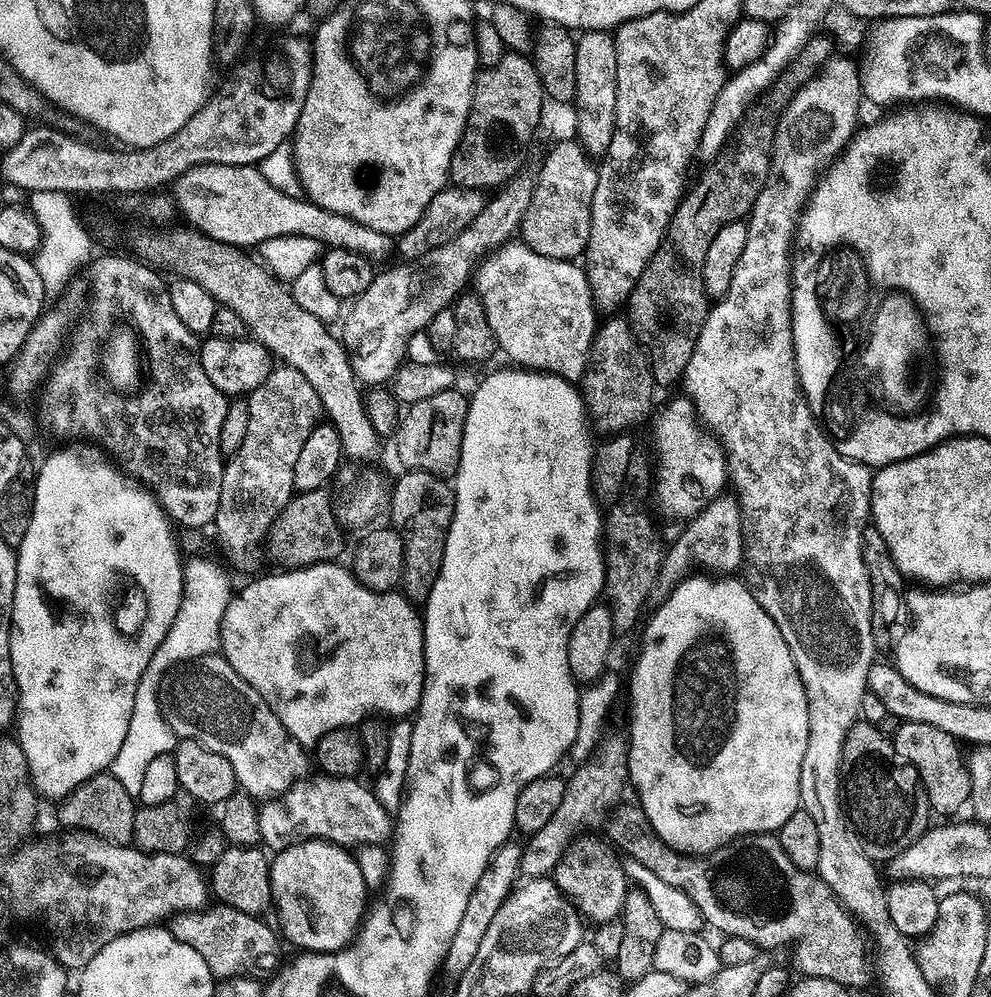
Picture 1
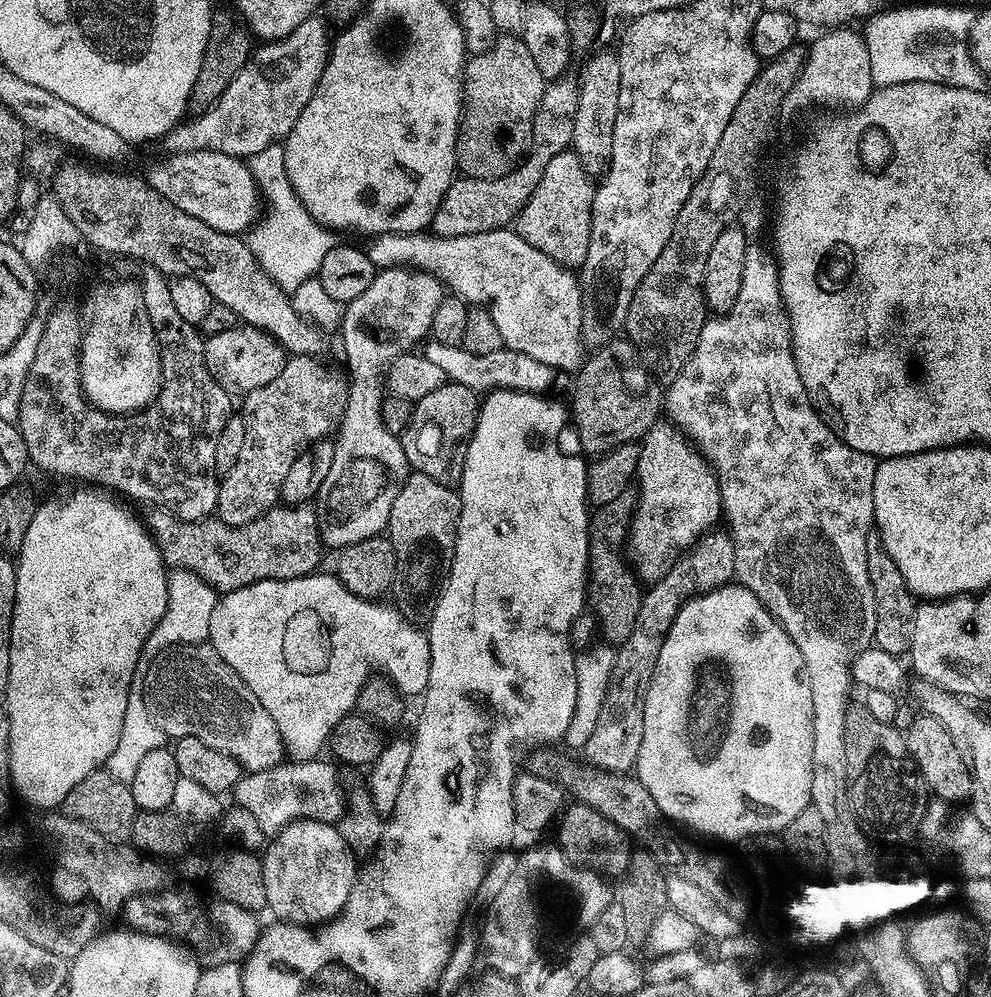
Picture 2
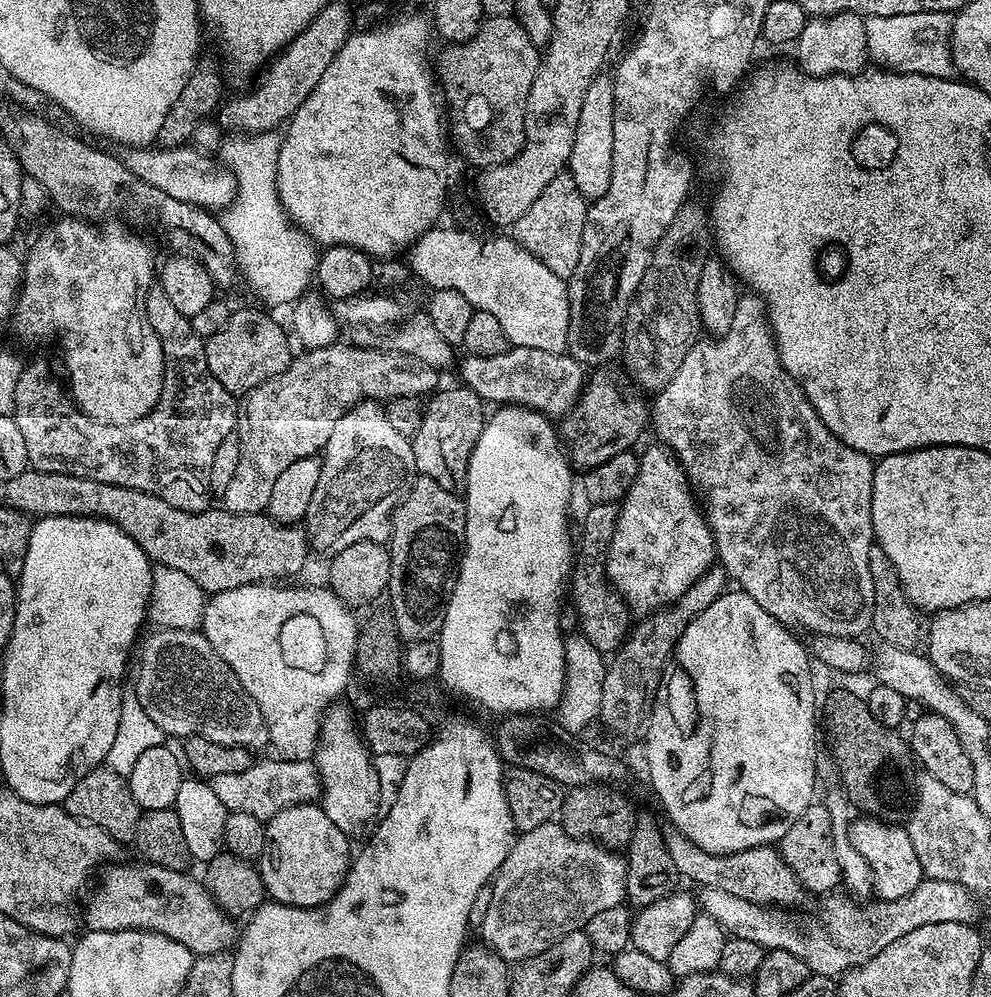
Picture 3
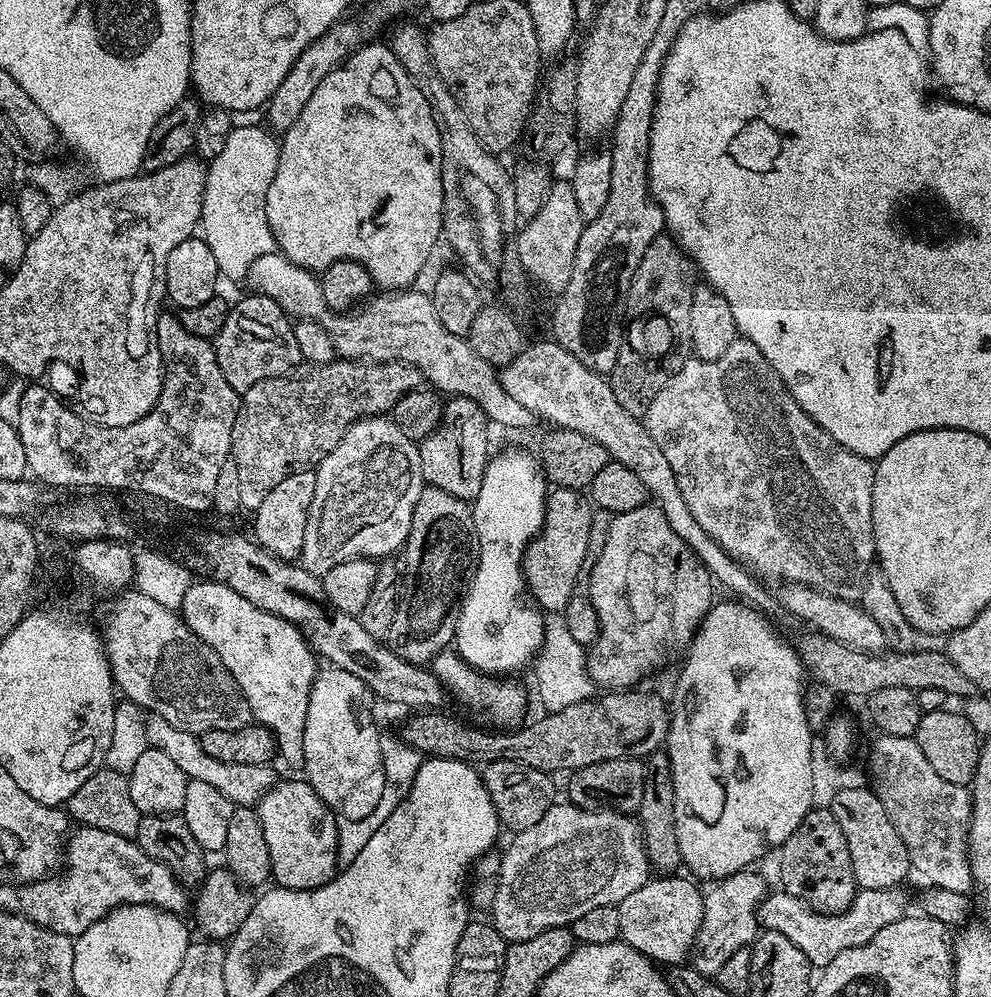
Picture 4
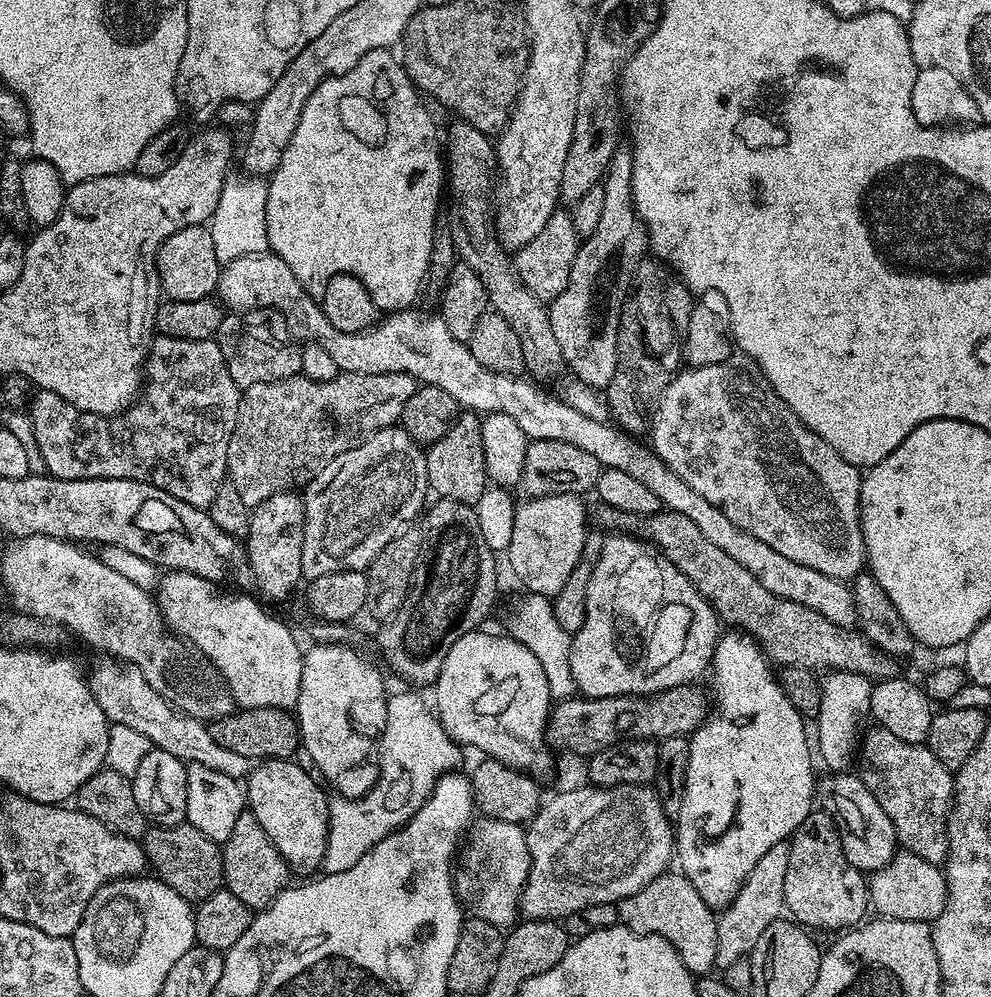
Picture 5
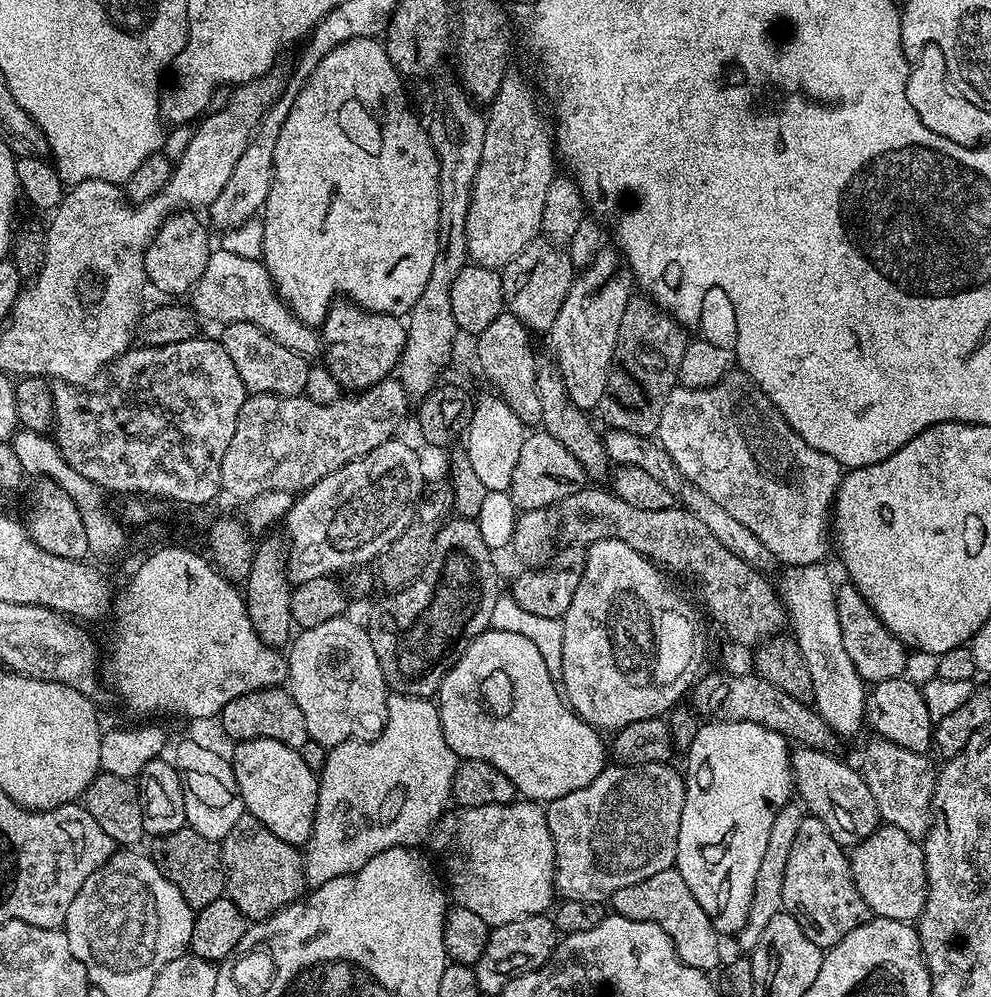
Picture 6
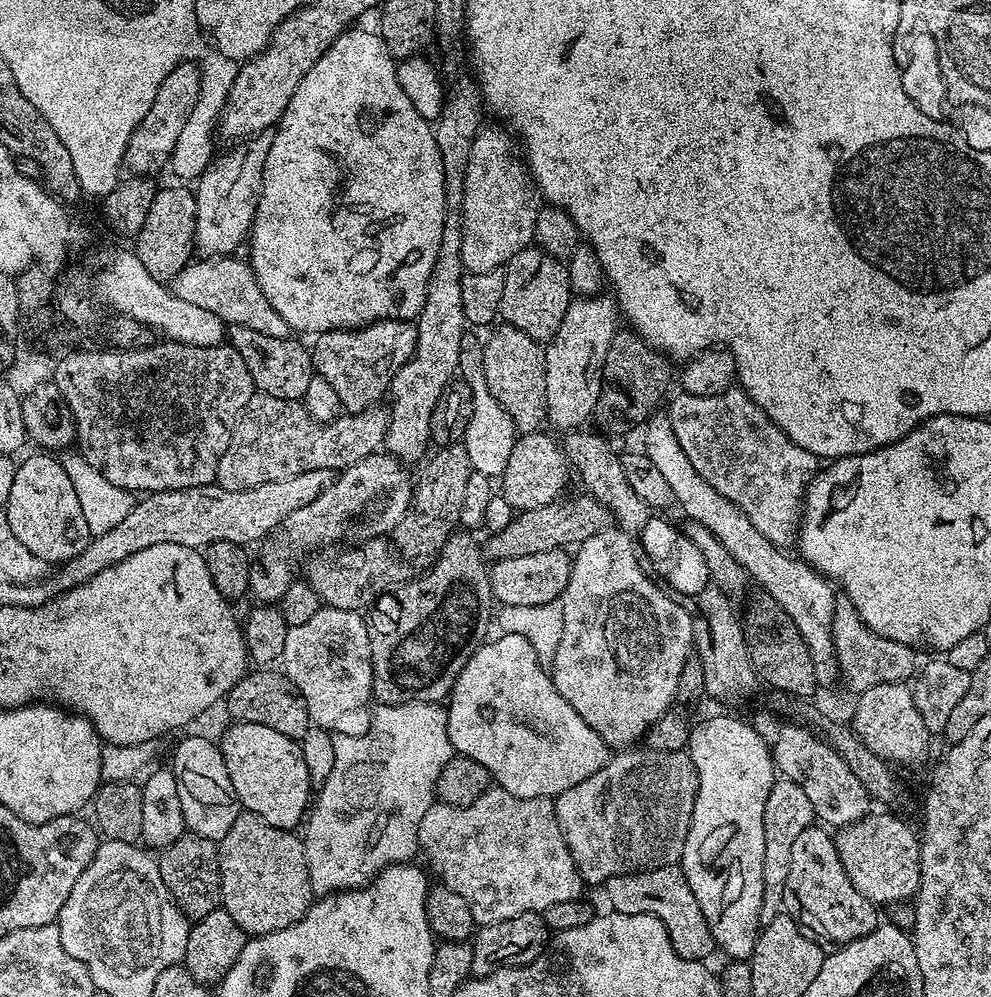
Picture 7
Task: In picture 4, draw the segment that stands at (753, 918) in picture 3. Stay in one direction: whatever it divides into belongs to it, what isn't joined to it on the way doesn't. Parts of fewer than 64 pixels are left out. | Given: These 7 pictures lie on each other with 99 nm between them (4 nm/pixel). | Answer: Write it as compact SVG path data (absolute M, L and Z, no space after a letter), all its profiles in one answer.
M859 889L852 905L844 912L816 912L798 898L794 898L783 890L773 891L765 896L760 904L758 920L769 932L786 934L802 954L812 964L813 969L823 970L838 954L844 950L857 948L868 944L878 930L890 926L895 920L901 920L906 915L906 908L893 891Z

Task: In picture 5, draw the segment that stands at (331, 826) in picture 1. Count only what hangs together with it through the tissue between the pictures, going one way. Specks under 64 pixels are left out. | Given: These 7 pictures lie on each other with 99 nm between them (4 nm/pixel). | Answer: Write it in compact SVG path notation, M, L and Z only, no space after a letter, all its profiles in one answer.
M100 658L92 668L92 676L87 677L88 689L94 694L98 706L102 706L109 722L131 726L133 730L138 730L138 734L146 734L153 748L166 750L166 754L174 754L174 758L188 764L210 766L210 770L218 770L218 774L226 774L236 781L247 777L250 761L242 754L234 754L234 750L218 746L218 742L210 738L205 721L190 718L167 704L135 668L128 666L120 669L115 666L120 667L111 659Z

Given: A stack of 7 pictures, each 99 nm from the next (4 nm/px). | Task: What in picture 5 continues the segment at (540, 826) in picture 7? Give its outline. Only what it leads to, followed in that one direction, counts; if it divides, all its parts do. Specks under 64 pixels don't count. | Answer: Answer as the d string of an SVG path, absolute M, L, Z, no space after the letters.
M487 818L473 819L454 860L456 898L467 911L468 908L472 911L469 913L475 919L490 922L501 930L507 929L517 923L520 896L531 865L528 837L521 825Z

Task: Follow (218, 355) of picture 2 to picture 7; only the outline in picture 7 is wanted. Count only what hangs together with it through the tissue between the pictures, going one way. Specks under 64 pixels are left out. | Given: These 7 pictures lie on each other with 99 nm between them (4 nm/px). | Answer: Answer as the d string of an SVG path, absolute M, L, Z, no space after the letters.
M231 325L226 332L226 340L232 351L237 352L250 372L253 389L257 393L283 400L303 401L306 386L310 386L314 375L312 354L307 347L303 348L296 338L282 340L258 334L246 326Z

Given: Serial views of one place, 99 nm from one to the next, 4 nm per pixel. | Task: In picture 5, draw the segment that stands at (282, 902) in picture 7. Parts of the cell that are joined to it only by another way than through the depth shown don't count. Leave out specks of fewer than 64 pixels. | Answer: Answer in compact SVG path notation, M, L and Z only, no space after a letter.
M251 810L241 812L240 817L234 822L234 830L230 830L230 838L222 846L224 857L224 884L227 891L234 894L246 907L253 910L267 908L277 894L289 887L290 869L288 863L278 854L274 842L258 826L258 818L254 818Z

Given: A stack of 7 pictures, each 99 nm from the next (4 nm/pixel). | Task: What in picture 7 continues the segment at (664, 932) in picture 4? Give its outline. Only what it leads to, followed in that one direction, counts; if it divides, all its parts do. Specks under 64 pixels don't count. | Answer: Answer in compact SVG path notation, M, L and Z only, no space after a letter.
M671 864L661 868L649 868L639 872L627 872L625 876L610 878L606 885L611 911L622 914L646 914L658 918L670 934L674 950L684 959L707 961L707 956L714 952L710 926L706 926L706 914L686 882L683 868Z

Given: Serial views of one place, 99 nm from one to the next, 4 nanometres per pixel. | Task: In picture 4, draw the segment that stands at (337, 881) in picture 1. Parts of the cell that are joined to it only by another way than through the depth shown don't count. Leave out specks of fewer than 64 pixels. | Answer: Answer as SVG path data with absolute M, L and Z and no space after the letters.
M299 779L273 783L255 809L262 822L262 834L266 834L266 846L270 846L272 880L281 888L310 890L331 880L338 871L338 820L307 779Z

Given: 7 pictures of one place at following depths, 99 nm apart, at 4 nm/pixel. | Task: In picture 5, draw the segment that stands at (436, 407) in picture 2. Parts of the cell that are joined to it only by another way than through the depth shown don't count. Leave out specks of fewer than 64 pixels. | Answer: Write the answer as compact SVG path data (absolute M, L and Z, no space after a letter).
M464 410L457 415L452 423L452 431L447 436L441 438L437 444L431 445L426 452L426 484L432 487L437 497L445 500L457 500L463 504L475 505L476 501L482 498L482 494L489 487L487 470L484 468L483 449L477 446L478 440L475 435L467 436L464 432L479 433L481 417L471 410Z

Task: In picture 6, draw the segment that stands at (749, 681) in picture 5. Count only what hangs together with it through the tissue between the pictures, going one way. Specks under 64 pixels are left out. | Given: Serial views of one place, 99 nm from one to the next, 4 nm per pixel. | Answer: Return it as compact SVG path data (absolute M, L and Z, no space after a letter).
M736 718L733 724L708 724L701 723L694 742L689 746L686 759L688 759L688 772L686 771L686 802L682 806L682 822L678 826L678 850L676 851L676 871L682 874L686 886L690 886L690 894L698 901L698 906L706 910L706 918L710 918L716 931L721 934L739 934L742 926L748 923L748 915L754 898L754 882L758 874L758 865L762 862L762 853L770 842L770 828L774 826L774 818L782 805L789 803L794 792L794 773L792 770L792 757L790 755L789 741L782 734L770 730L764 724L746 722Z

